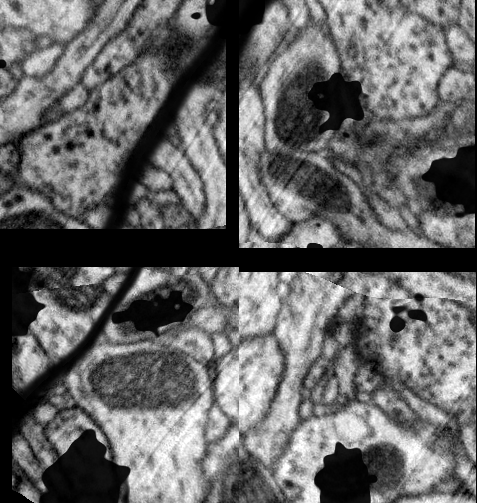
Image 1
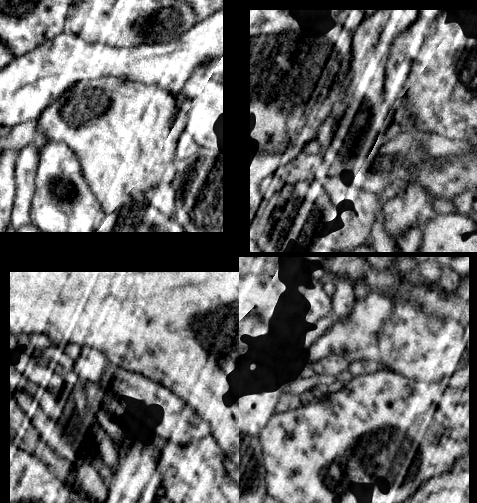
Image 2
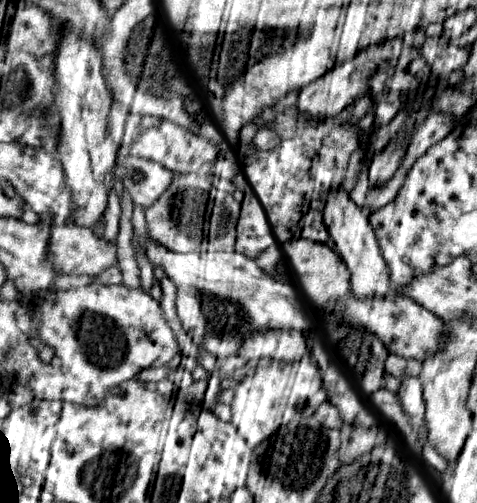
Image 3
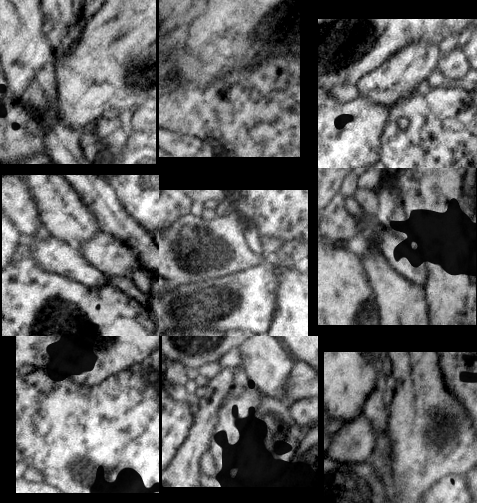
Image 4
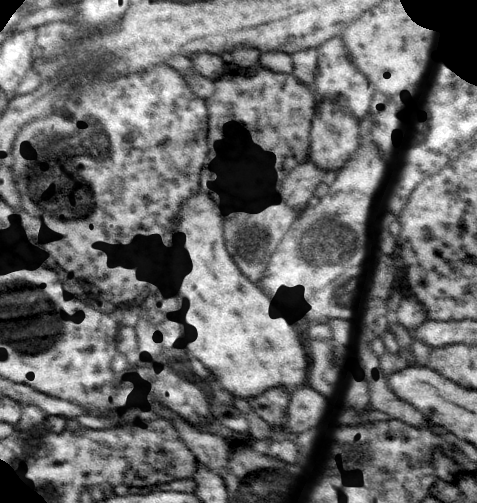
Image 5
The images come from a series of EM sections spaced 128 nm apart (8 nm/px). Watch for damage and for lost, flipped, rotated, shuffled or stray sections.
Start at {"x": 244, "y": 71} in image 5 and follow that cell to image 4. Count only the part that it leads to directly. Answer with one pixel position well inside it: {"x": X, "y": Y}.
{"x": 154, "y": 190}

